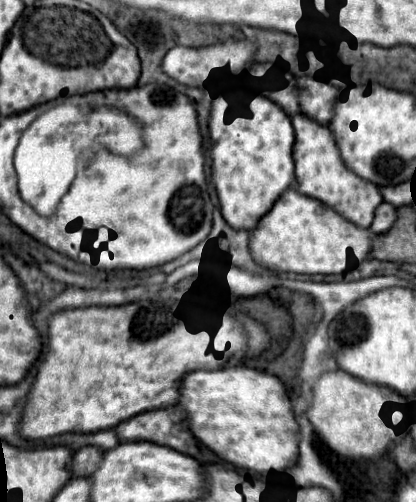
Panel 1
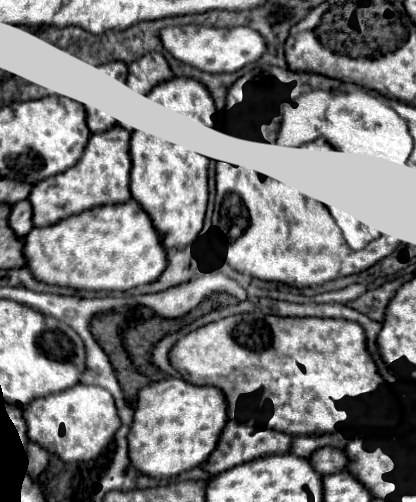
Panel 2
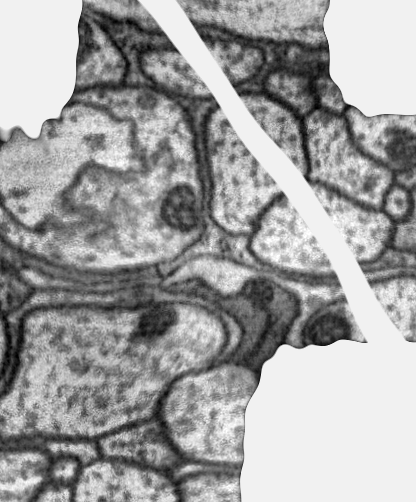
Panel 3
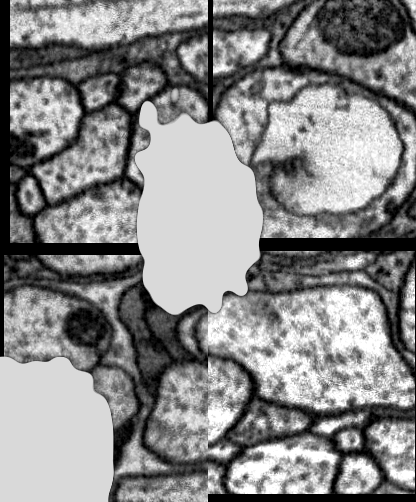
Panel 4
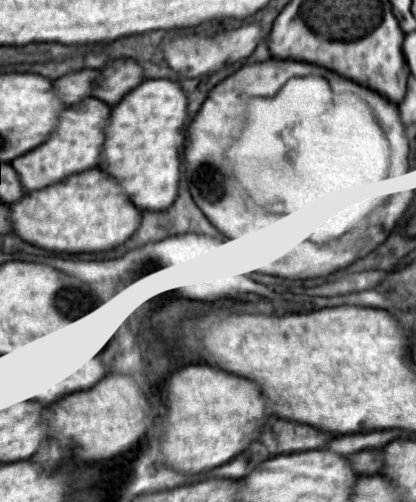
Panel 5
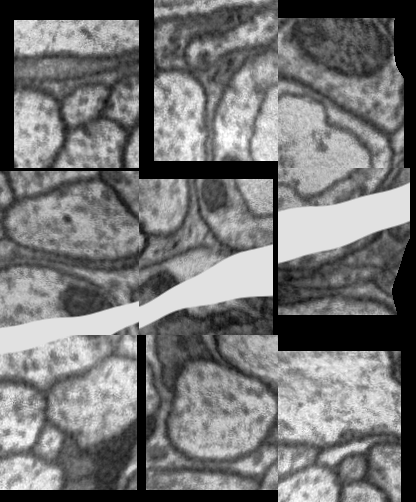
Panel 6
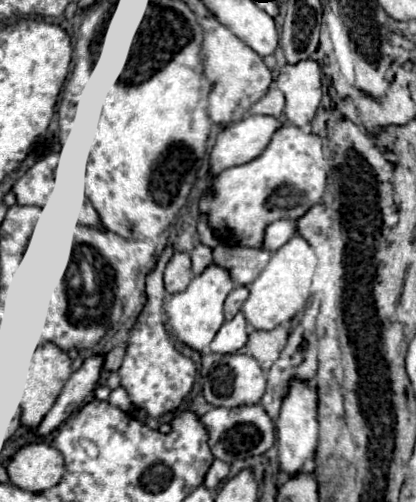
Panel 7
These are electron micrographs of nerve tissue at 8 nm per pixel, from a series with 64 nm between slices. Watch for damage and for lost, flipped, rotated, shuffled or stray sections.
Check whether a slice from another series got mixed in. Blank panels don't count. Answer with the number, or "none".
7

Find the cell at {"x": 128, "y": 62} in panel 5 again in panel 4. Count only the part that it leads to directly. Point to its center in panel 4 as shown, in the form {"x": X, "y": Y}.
{"x": 137, "y": 85}

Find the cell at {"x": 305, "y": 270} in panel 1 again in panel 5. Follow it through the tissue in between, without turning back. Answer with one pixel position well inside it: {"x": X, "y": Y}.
{"x": 86, "y": 211}

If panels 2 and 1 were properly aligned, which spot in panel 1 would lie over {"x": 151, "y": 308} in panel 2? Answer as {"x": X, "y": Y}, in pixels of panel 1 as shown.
{"x": 260, "y": 287}

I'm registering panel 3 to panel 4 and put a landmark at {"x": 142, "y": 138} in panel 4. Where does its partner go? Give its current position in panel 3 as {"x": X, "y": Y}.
{"x": 296, "y": 141}

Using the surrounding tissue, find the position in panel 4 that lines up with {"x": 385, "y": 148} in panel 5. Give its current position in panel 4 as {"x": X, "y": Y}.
{"x": 395, "y": 146}

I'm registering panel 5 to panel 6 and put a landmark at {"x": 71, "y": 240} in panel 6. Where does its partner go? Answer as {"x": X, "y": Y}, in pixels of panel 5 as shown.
{"x": 67, "y": 232}

